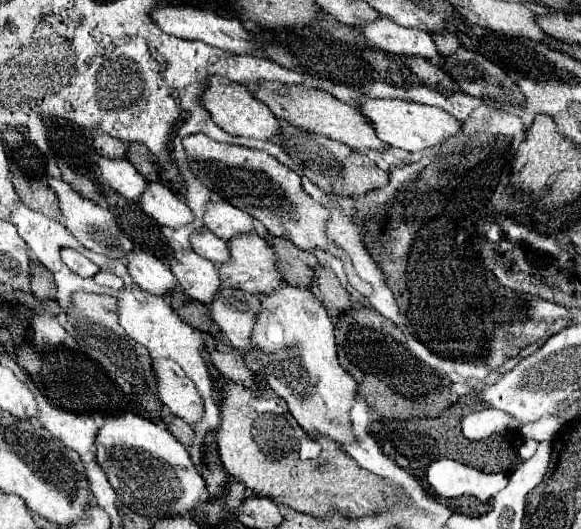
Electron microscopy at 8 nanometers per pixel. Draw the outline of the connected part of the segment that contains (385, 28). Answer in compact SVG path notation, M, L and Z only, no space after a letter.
M389 17L365 21L361 23L361 31L369 43L395 55L419 55L425 59L433 59L437 55L437 47L427 31L401 27Z

